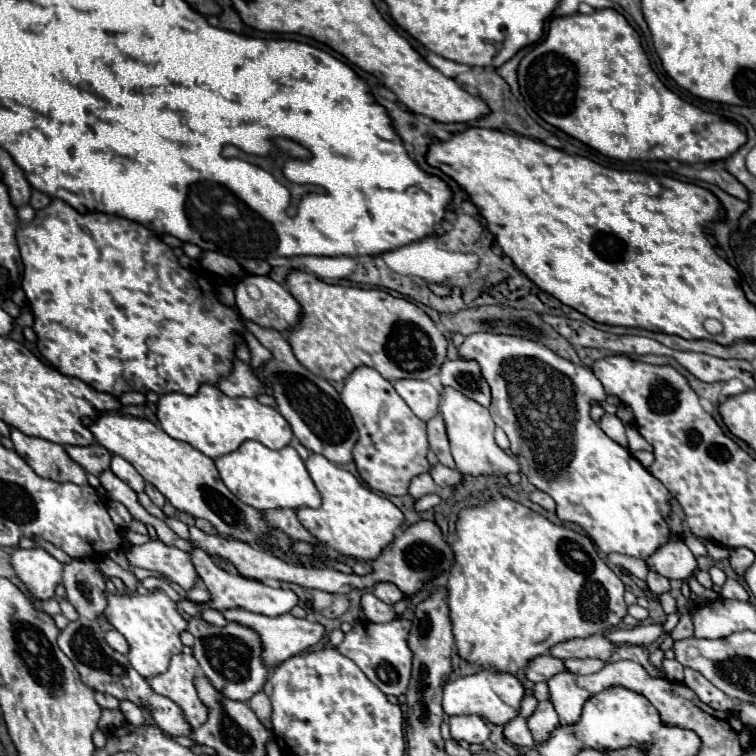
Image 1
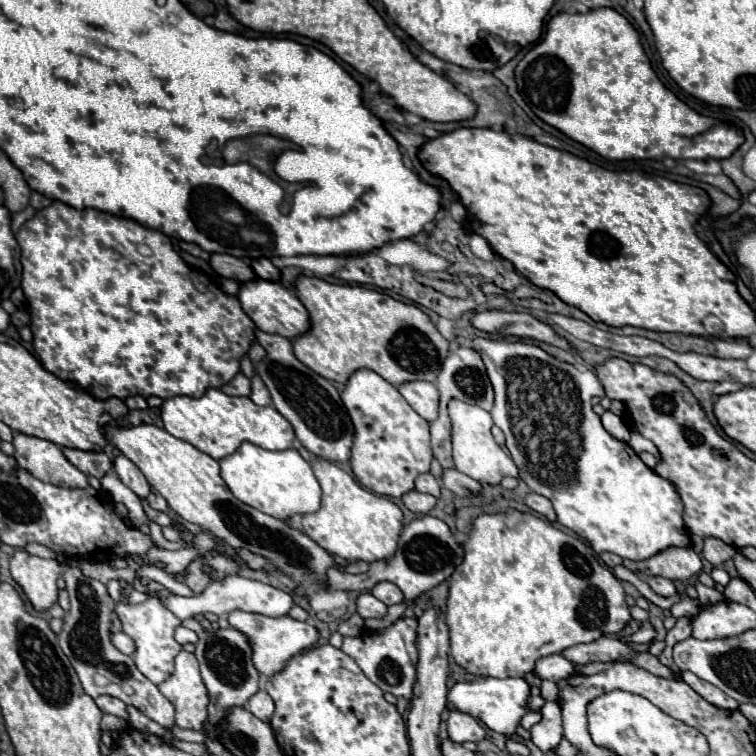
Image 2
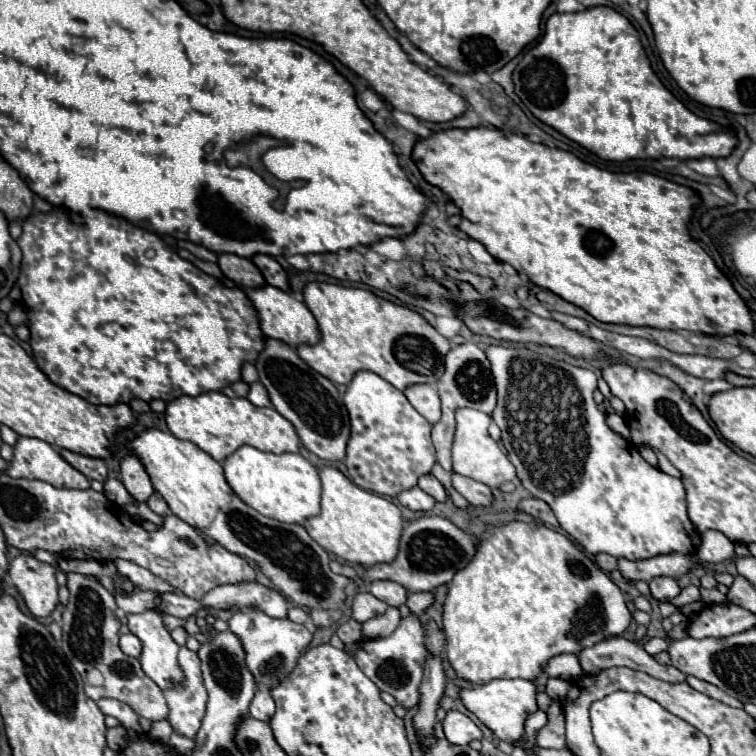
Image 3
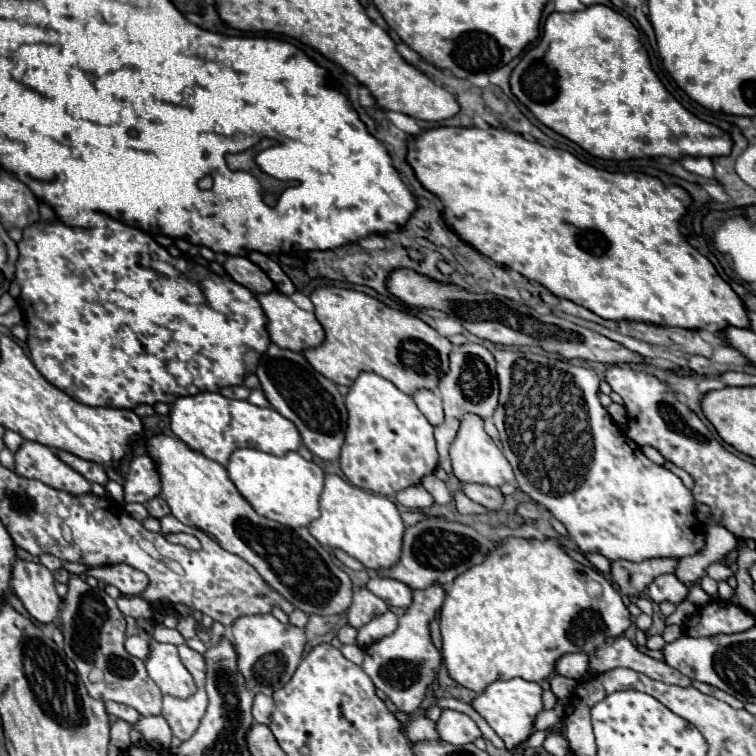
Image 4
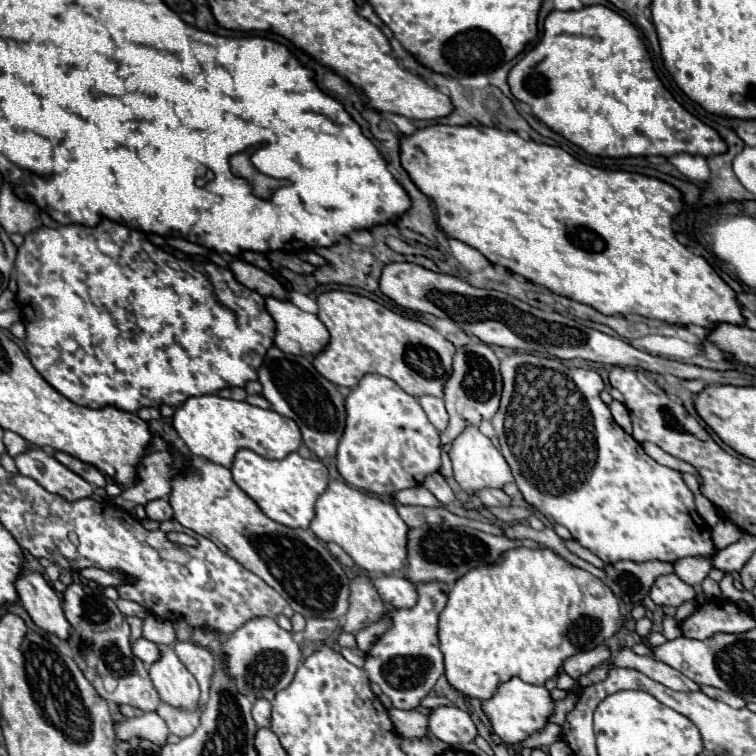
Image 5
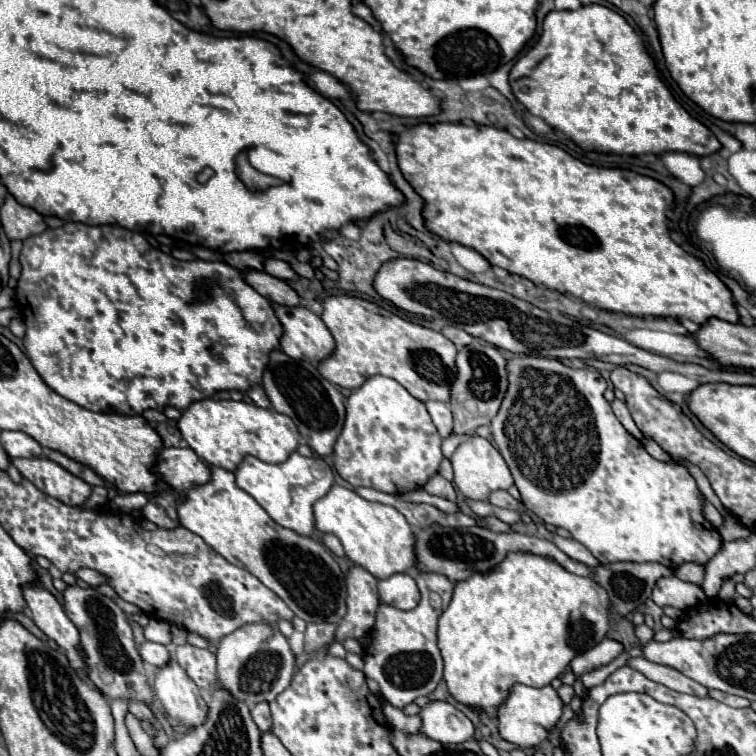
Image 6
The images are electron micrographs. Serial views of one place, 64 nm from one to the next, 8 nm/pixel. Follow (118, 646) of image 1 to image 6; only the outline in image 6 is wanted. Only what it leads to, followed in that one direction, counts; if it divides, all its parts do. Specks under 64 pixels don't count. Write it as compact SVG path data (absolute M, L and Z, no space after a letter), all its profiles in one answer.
M148 640L138 646L138 654L142 656L144 662L148 662L152 666L164 664L164 660L168 660L168 656L170 656L170 652L168 652L166 646L156 644L156 642L148 642Z

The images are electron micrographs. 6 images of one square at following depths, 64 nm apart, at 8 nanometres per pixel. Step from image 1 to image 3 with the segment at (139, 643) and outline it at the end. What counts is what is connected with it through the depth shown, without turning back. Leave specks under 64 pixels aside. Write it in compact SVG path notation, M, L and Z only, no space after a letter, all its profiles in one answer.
M150 608L142 614L126 614L130 632L142 642L142 652L138 656L144 674L158 684L158 688L170 688L180 680L178 666L178 644L172 640L162 612Z

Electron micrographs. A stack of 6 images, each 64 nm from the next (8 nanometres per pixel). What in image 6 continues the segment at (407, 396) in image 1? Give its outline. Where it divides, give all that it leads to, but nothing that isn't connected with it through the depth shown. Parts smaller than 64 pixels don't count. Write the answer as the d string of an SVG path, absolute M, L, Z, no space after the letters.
M428 400L428 402L424 402L424 404L426 404L428 414L432 416L434 426L438 428L438 434L440 434L442 438L448 438L450 432L452 432L452 412L450 412L448 404L436 402L436 400Z

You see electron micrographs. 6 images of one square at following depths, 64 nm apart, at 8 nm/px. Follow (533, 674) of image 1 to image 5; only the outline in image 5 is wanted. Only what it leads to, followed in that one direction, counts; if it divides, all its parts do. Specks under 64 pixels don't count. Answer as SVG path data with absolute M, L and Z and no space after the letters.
M598 646L598 648L594 648L594 650L580 652L580 654L574 654L574 656L566 658L564 664L562 664L562 670L564 670L570 678L578 680L582 674L588 674L594 666L606 662L608 656L610 656L610 650L608 650L606 646Z

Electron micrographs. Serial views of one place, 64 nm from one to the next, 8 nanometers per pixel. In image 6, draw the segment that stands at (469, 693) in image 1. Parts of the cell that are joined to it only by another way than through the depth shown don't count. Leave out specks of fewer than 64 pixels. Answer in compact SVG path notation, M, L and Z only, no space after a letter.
M514 684L510 688L508 696L504 698L504 702L498 706L498 714L496 714L498 734L506 742L512 742L520 748L534 748L546 740L548 730L560 720L562 708L564 708L564 704L552 686L532 688L526 684Z

